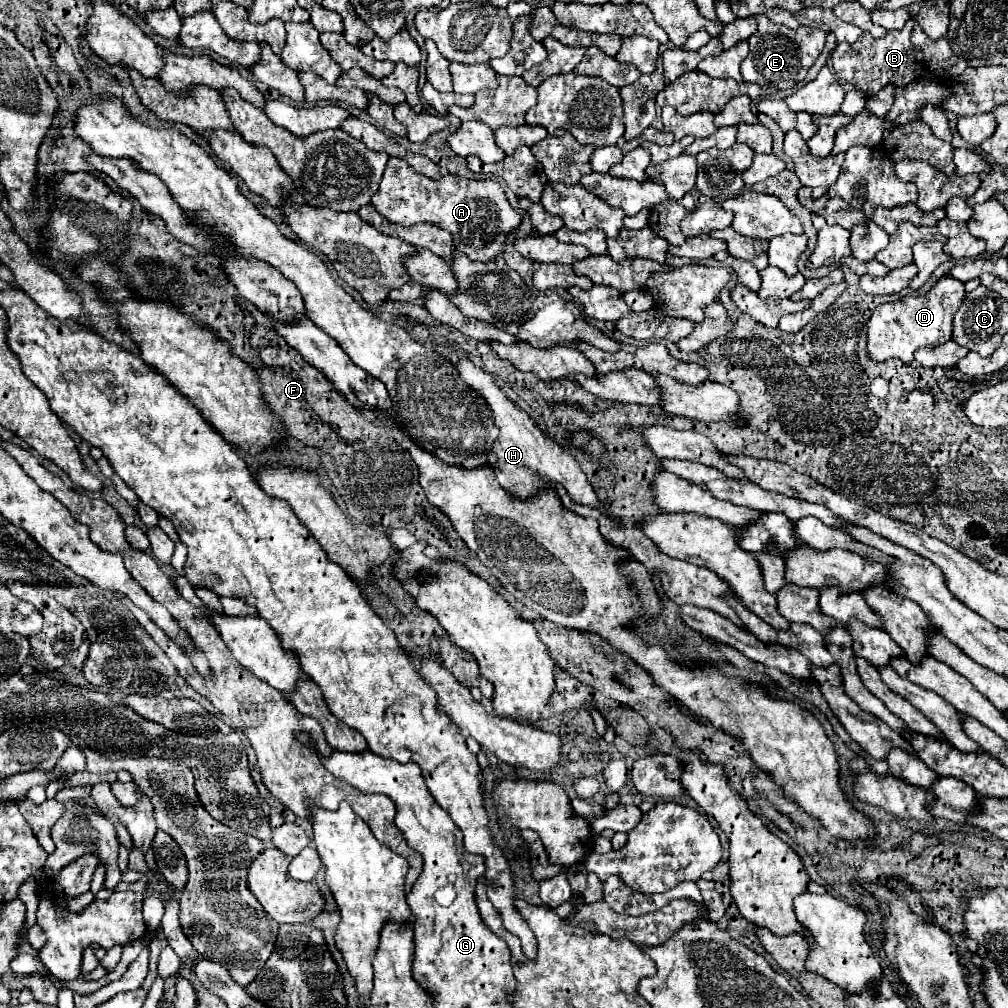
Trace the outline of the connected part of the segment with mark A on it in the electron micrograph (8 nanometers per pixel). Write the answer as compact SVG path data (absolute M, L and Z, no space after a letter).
M398 157L388 159L380 187L372 197L372 205L388 221L398 223L398 225L414 225L414 223L428 221L428 223L434 223L434 225L446 229L454 237L454 247L458 251L466 253L472 261L490 261L490 259L496 259L498 255L502 255L506 233L516 229L522 221L522 217L510 207L500 183L496 183L492 179L464 179L456 173L446 173L446 175L440 175L440 179L430 179L426 175L412 171L412 167L408 167L408 163L404 163Z

